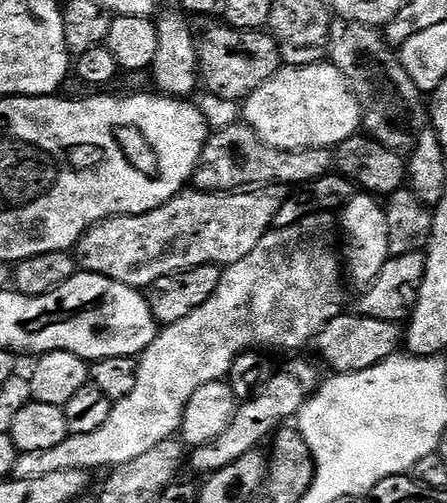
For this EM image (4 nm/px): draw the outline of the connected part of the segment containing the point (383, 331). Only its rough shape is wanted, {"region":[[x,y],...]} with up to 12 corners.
{"region":[[344,312],[313,341],[335,374],[400,353],[400,323]]}

